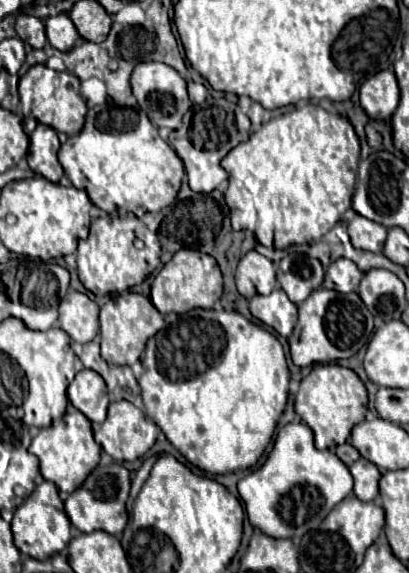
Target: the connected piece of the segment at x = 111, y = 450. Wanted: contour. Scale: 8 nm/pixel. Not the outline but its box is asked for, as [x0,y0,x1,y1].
[94,401,160,461]

